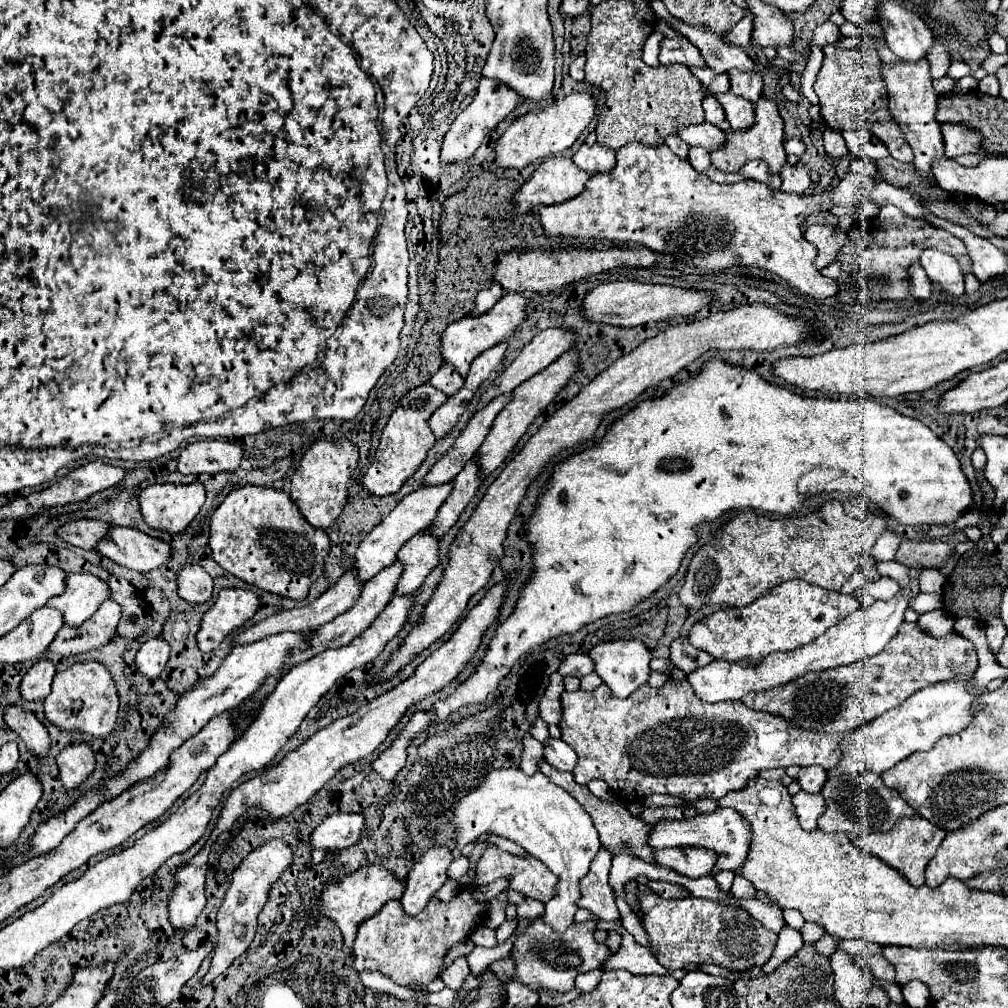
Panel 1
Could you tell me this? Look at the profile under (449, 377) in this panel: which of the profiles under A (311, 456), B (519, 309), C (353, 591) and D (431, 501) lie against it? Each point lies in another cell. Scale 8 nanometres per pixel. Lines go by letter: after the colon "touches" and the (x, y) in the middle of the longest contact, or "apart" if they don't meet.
A: apart
B: touches (455, 370)
C: apart
D: apart

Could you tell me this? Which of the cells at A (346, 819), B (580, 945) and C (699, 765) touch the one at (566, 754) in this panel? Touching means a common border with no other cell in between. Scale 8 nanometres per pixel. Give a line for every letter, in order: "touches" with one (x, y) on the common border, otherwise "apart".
A: apart
B: apart
C: touches (574, 752)

